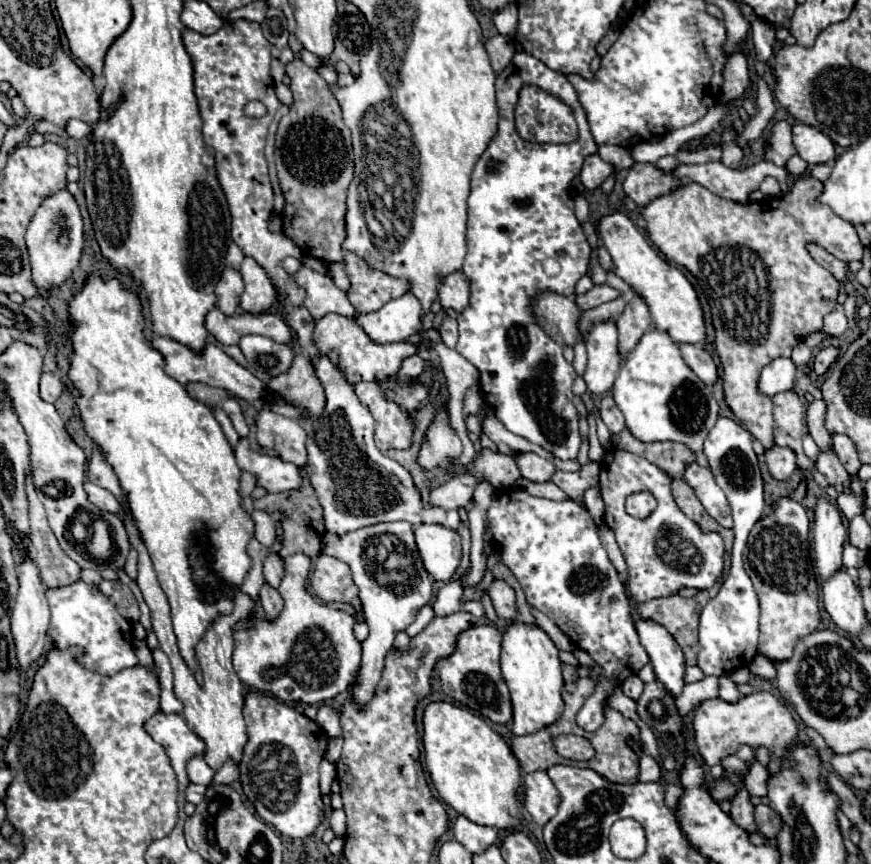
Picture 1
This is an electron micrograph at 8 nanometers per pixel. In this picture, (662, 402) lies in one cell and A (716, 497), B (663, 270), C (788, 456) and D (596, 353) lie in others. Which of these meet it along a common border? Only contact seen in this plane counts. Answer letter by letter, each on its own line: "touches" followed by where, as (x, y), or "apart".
A: touches (701, 465)
B: touches (667, 332)
C: apart
D: touches (617, 375)

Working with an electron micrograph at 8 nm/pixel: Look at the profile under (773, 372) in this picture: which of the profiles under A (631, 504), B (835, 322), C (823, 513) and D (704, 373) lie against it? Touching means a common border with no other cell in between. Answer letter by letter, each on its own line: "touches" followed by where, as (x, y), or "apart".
A: apart
B: apart
C: apart
D: apart

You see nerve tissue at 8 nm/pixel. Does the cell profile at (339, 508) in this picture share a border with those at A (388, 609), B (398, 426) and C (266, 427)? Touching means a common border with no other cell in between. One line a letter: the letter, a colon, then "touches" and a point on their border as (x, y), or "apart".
A: touches (369, 525)
B: touches (372, 419)
C: touches (305, 445)

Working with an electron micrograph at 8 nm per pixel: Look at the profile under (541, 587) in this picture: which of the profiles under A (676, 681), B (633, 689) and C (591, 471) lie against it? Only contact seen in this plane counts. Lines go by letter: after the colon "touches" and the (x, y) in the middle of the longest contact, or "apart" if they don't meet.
A: touches (640, 640)
B: touches (627, 679)
C: touches (575, 499)

